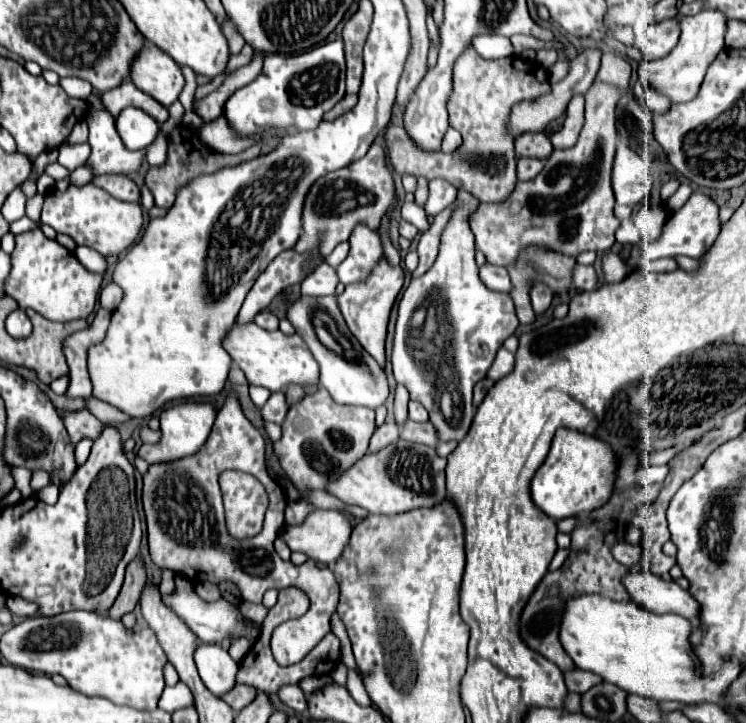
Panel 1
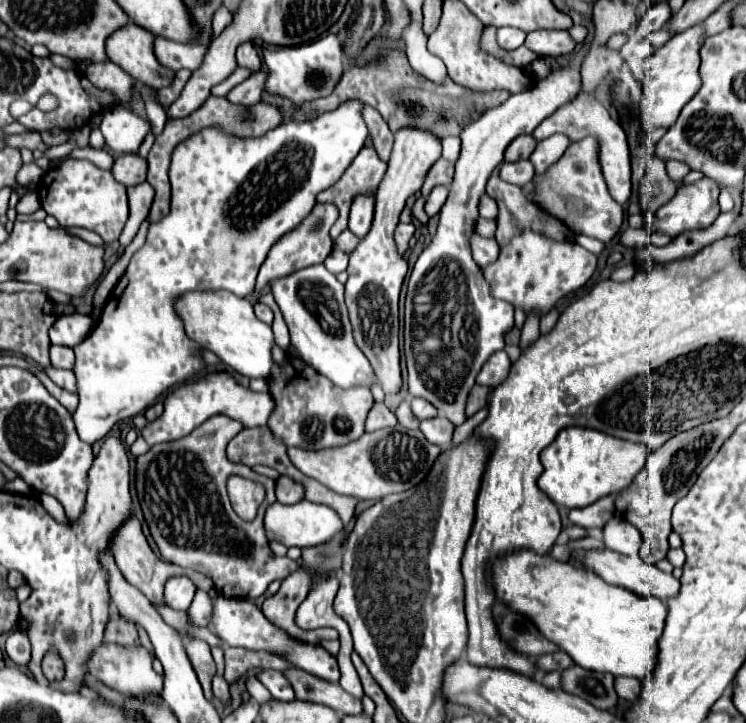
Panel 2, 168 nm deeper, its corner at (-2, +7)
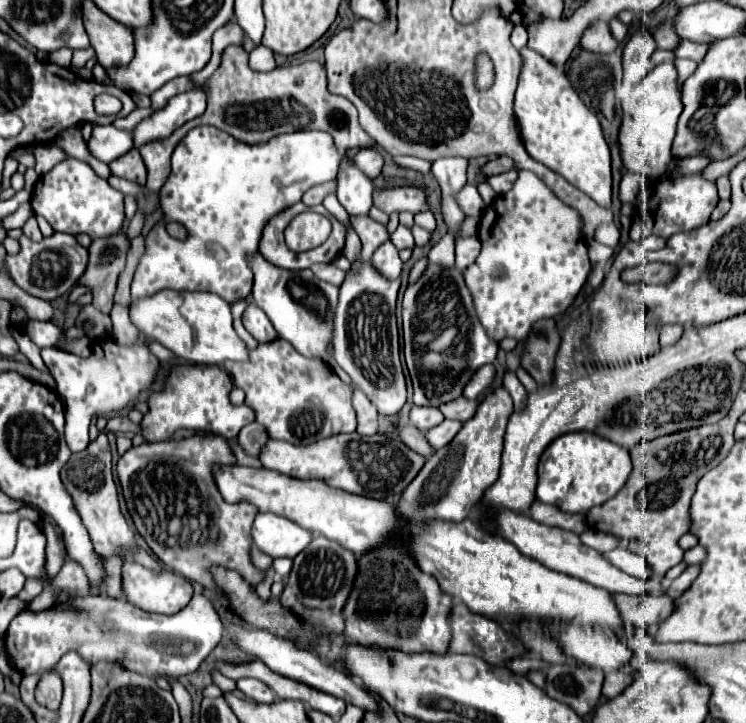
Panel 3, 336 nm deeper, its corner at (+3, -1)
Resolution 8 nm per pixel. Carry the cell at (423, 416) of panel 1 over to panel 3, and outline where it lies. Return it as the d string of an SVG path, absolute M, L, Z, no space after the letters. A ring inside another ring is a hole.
M412 406L412 410L410 410L410 422L412 422L418 430L426 432L426 430L430 430L432 426L438 426L440 422L444 422L444 414L442 414L438 408L432 408L432 406L428 406L428 408Z

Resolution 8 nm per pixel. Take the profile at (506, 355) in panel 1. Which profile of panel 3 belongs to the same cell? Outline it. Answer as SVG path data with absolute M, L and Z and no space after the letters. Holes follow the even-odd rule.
M486 364L484 368L480 368L480 370L472 376L470 384L464 388L464 396L466 396L466 398L482 398L482 396L488 392L488 388L492 386L494 376L496 376L496 368L494 368L492 364Z

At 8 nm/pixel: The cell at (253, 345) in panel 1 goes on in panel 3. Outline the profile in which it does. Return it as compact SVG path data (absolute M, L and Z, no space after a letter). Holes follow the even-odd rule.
M162 290L130 304L130 320L148 338L164 344L176 356L194 364L218 364L226 360L248 362L248 346L232 326L230 304L212 292Z

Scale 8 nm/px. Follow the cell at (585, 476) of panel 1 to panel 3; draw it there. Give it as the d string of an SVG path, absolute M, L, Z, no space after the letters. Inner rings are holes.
M570 432L560 438L556 438L540 456L538 464L538 486L536 486L536 498L544 504L558 506L562 512L588 512L592 506L604 504L616 492L628 482L628 476L632 474L632 456L628 450L620 448L618 444L604 440L596 434L588 432Z

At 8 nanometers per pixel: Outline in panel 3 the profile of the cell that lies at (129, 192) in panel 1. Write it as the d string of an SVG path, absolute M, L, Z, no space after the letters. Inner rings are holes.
M132 148L128 154L120 156L118 160L110 162L110 170L118 178L126 178L126 180L136 182L140 186L146 184L146 166L144 166L142 156L136 148Z

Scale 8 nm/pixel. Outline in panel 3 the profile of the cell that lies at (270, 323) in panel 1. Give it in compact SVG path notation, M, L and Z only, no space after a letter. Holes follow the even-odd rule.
M250 304L242 316L244 328L258 340L258 342L272 342L278 338L272 322L268 320L268 316L264 316L262 310L258 310L256 304Z

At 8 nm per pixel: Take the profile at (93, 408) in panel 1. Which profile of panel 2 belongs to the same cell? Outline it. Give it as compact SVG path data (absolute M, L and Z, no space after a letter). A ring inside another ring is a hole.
M47 366L45 368L45 374L61 388L69 390L69 392L75 392L75 376L71 370L61 370L61 368L55 368L55 366Z

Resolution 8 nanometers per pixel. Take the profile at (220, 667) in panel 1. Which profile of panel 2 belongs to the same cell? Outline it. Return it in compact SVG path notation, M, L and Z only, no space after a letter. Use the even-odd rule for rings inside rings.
M215 676L213 678L213 696L221 702L231 702L231 694L229 694L229 684L225 682L225 678Z

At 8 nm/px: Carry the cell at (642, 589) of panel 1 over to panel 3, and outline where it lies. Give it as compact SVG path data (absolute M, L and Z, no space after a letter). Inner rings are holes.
M510 510L500 512L500 516L496 516L496 522L498 522L502 538L512 542L522 554L538 560L540 564L548 566L550 570L556 570L556 572L562 572L562 574L586 580L592 586L608 590L610 594L628 594L628 596L636 596L636 594L662 596L664 594L664 586L662 586L660 580L640 580L636 576L630 576L630 574L618 570L598 550L584 546L574 532L538 524L530 516L516 514L516 512L510 512Z

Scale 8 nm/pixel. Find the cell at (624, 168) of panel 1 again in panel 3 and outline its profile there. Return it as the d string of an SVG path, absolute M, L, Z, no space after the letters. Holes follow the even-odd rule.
M530 48L520 50L524 64L514 98L514 114L520 126L520 136L526 152L564 176L570 184L576 184L584 194L588 194L596 204L612 206L612 166L610 148L604 140L602 126L584 102L578 98L564 70L552 64L548 58L540 56Z

